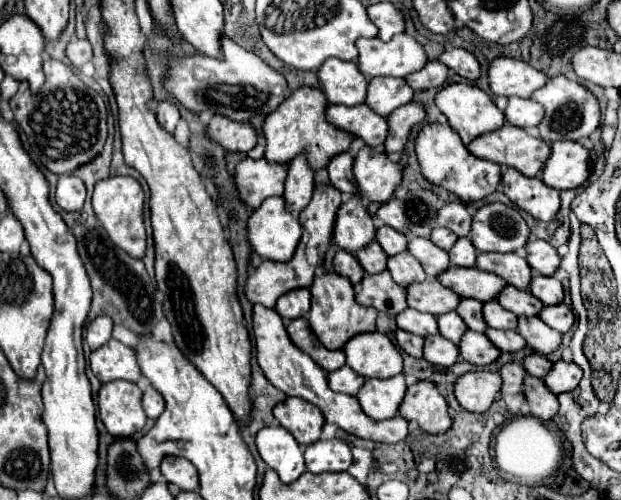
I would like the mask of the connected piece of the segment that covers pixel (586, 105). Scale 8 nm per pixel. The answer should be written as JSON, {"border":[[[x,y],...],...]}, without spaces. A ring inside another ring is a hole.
{"border":[[[566,76],[548,78],[548,82],[532,94],[532,100],[544,106],[544,120],[538,124],[540,138],[546,142],[558,140],[582,140],[588,138],[600,126],[600,106],[598,100],[578,82]]]}

